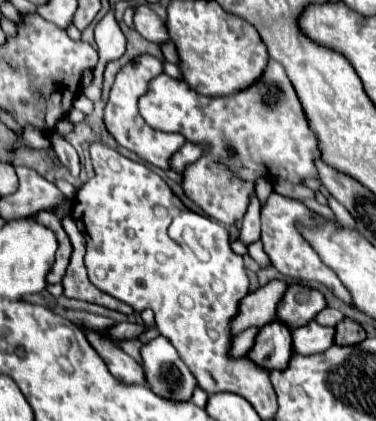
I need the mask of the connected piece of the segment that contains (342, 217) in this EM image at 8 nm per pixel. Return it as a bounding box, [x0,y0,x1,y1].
[328,196,356,228]

